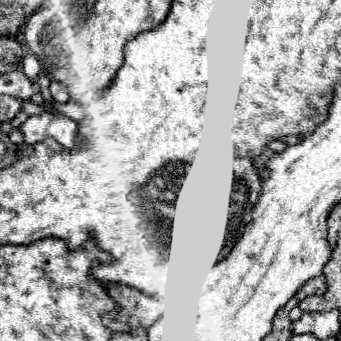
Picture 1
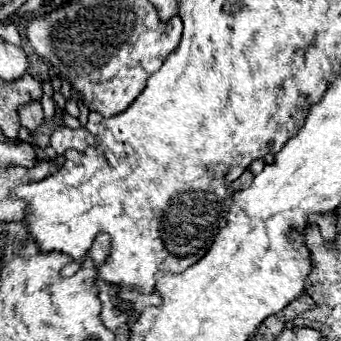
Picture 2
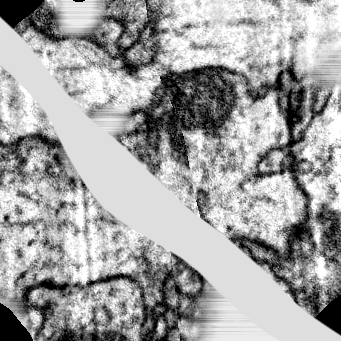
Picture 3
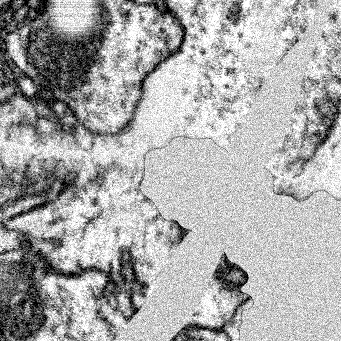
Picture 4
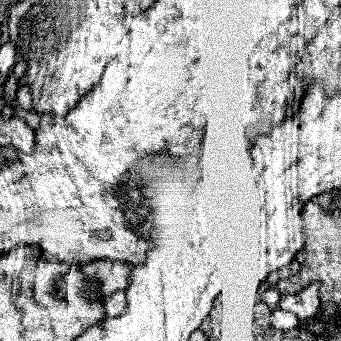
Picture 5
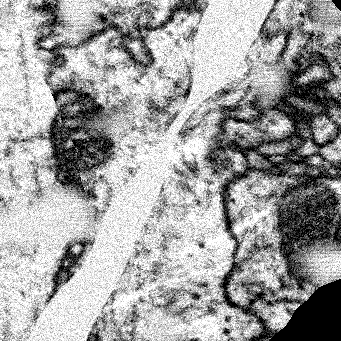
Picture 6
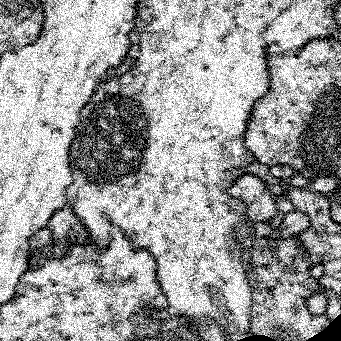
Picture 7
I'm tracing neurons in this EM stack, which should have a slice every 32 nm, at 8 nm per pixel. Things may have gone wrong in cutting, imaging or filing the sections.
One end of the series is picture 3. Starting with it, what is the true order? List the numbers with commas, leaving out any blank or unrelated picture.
3, 2, 6, 4, 1, 7, 5

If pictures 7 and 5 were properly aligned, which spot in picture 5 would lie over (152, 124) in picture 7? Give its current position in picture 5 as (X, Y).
(137, 153)

